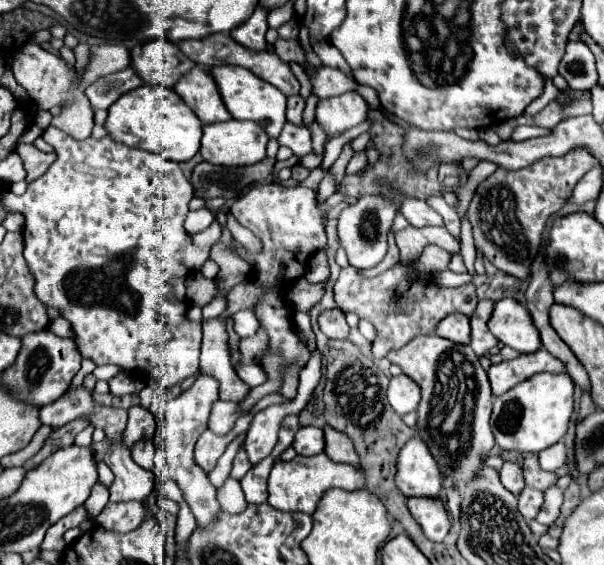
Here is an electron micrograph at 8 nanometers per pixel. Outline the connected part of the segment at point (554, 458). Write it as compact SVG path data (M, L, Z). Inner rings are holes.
M563 442L539 452L539 464L545 470L559 470L561 466L565 466L565 462L567 462L567 450Z

